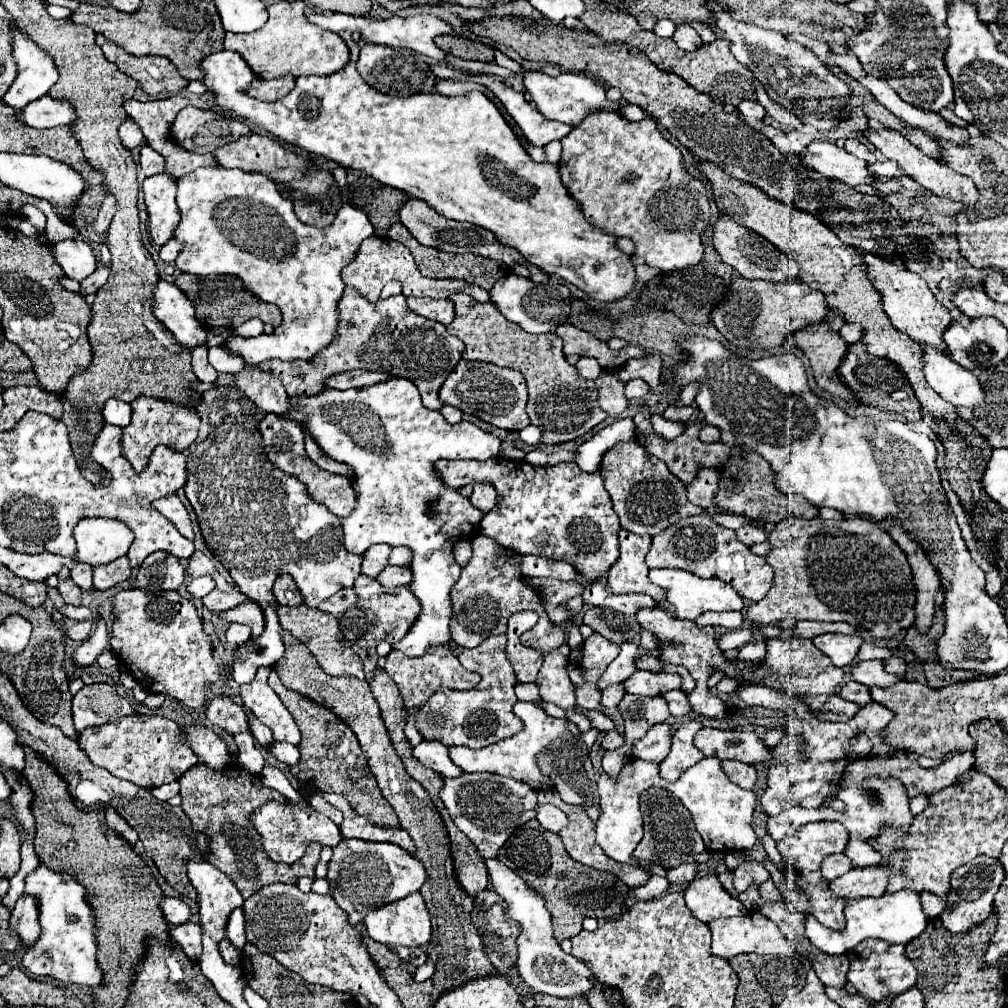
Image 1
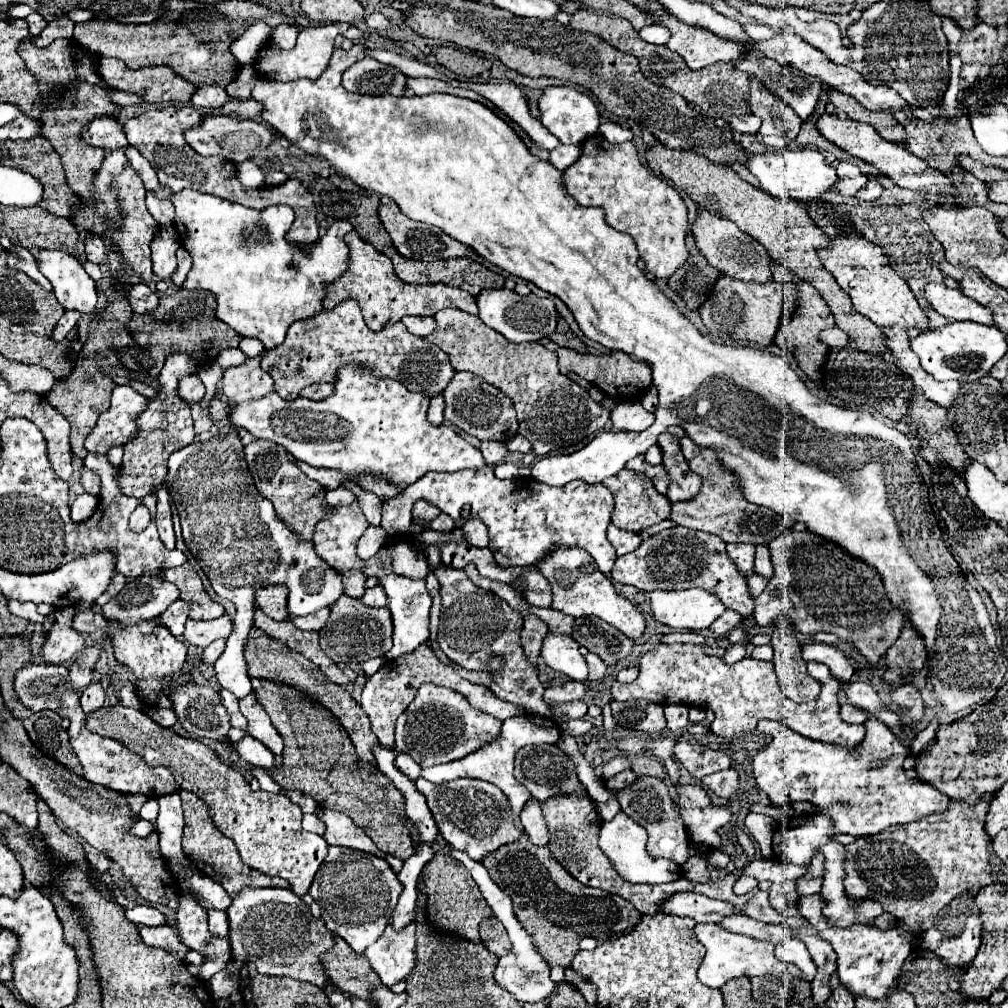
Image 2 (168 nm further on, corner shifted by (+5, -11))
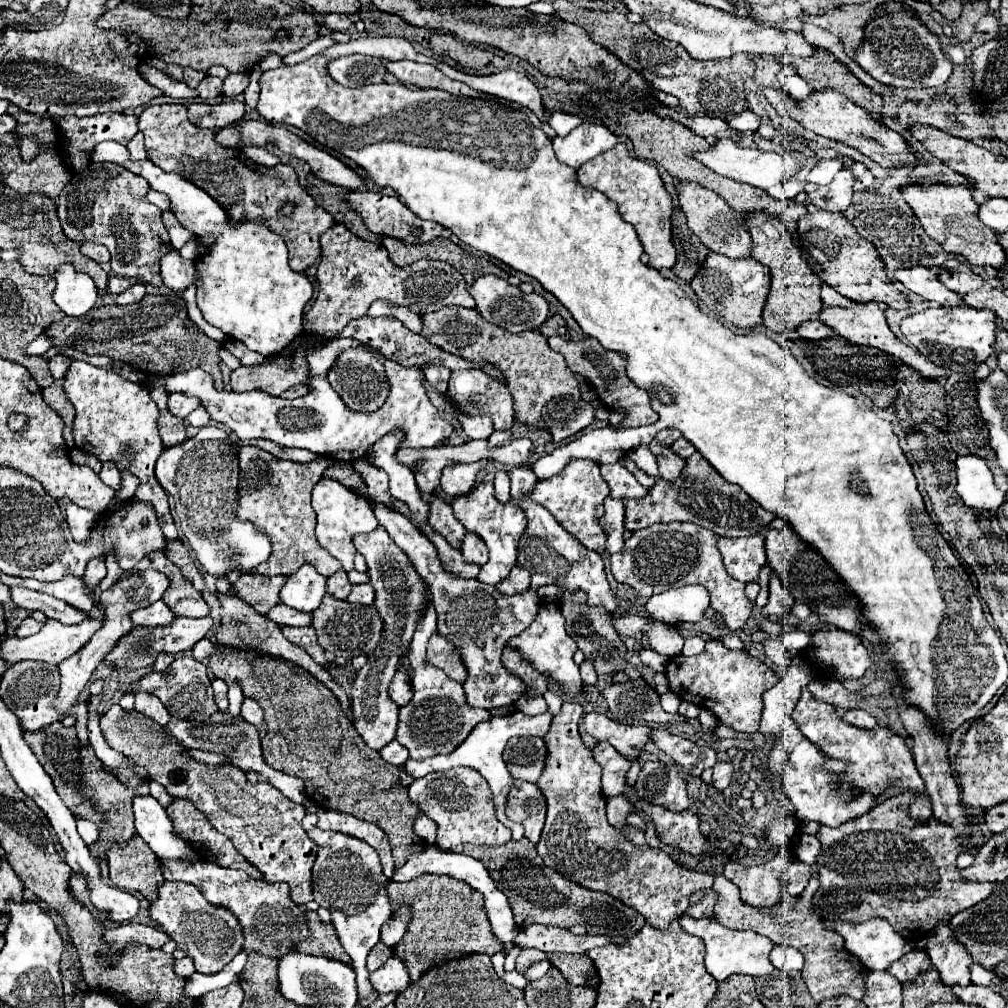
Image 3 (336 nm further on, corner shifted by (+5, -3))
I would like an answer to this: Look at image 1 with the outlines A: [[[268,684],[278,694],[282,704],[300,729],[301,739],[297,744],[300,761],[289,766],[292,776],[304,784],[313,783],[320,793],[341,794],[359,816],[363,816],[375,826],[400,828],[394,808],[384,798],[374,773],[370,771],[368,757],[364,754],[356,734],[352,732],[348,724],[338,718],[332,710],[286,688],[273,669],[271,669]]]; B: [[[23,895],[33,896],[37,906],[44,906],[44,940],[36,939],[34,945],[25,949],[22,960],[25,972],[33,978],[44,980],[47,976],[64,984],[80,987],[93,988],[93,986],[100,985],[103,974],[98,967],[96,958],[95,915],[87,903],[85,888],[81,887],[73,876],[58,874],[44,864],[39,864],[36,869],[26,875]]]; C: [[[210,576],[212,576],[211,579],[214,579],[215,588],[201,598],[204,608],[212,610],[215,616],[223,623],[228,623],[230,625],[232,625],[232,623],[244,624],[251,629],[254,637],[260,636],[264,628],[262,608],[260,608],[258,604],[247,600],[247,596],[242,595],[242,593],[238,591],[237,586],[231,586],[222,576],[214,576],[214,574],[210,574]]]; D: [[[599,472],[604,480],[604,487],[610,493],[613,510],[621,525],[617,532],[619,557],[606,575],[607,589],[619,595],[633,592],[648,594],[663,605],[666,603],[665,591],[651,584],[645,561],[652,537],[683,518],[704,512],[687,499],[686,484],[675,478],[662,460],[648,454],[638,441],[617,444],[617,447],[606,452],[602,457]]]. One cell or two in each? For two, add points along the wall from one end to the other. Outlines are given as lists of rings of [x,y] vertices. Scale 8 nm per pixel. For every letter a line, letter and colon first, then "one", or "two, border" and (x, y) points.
A: one
B: one
C: two, border (246, 600), (230, 607), (215, 614)
D: two, border (621, 528), (624, 527), (633, 533), (647, 534), (651, 537)

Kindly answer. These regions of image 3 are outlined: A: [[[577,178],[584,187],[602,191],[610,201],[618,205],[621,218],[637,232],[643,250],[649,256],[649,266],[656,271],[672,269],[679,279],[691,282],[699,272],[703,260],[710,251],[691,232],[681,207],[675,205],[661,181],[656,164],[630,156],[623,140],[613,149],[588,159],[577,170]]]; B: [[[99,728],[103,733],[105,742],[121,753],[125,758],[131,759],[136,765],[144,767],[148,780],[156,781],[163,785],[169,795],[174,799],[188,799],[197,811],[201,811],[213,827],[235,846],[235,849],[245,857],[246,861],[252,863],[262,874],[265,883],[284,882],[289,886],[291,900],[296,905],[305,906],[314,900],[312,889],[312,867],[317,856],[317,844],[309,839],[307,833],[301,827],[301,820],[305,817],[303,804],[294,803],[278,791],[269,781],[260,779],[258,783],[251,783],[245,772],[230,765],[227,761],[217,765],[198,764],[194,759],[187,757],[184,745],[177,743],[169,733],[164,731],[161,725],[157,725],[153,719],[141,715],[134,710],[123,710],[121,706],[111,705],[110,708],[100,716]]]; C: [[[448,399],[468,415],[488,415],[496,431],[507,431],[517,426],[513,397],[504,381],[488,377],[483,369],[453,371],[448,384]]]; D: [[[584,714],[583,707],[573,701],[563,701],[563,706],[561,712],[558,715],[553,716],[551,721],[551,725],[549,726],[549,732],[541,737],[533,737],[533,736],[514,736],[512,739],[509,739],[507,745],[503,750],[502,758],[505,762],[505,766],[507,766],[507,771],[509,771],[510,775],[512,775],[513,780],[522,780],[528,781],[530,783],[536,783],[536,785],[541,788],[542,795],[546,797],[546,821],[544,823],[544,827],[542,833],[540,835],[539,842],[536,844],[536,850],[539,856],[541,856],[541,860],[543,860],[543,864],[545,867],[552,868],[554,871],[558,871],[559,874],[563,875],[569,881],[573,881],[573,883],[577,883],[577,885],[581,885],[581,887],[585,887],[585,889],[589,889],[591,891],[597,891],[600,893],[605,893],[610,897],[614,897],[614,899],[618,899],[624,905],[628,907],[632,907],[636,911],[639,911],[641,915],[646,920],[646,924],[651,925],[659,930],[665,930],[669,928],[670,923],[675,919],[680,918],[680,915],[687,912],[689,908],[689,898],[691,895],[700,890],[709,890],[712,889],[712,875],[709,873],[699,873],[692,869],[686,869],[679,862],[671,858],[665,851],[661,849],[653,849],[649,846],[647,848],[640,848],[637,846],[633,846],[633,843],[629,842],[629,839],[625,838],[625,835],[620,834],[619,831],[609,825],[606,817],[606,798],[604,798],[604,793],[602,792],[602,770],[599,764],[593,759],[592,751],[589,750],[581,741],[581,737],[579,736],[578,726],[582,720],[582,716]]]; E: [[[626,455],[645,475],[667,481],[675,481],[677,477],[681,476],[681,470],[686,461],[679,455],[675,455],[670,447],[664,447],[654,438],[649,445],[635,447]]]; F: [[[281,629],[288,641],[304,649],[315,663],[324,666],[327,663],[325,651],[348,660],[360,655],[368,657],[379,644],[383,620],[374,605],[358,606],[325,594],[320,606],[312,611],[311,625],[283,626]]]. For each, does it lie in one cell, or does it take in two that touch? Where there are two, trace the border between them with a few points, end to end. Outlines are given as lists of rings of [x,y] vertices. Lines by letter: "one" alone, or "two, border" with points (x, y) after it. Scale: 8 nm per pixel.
A: two, border (673, 207), (670, 215), (670, 233), (675, 249), (675, 262), (672, 268)
B: one
C: one
D: two, border (542, 737), (547, 753), (544, 766), (536, 780), (536, 784)
E: two, border (648, 445), (648, 450), (656, 460), (660, 477)
F: two, border (310, 625), (315, 631), (318, 644), (324, 651)

